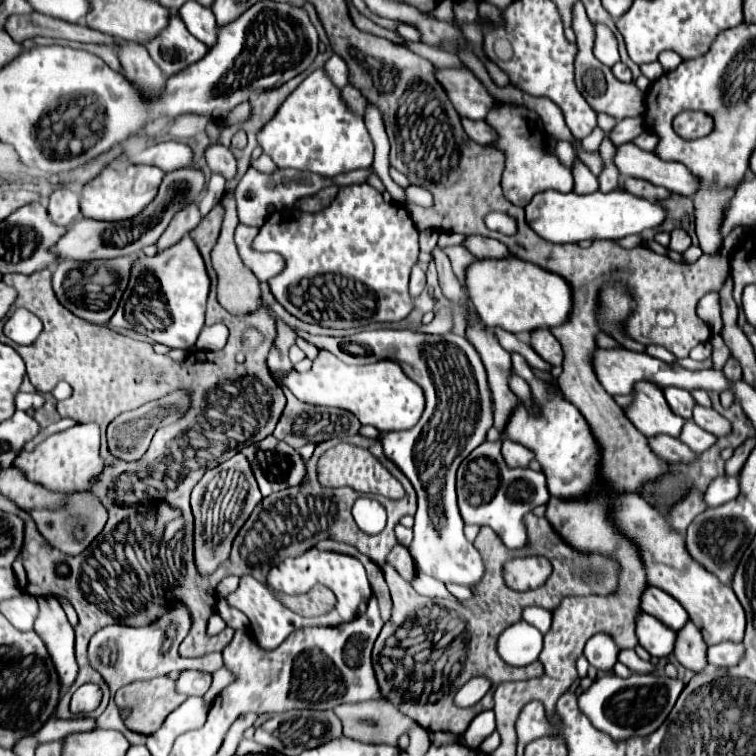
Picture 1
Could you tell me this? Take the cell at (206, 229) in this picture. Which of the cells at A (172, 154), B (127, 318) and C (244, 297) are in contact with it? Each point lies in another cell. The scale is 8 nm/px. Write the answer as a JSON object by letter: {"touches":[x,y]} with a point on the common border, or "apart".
{"A":"apart","B":{"touches":[197,247]},"C":{"touches":[221,225]}}

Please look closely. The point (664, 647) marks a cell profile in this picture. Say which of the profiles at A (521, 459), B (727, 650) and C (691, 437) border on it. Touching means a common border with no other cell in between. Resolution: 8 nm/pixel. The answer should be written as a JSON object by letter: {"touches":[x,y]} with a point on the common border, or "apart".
{"A":"apart","B":"apart","C":"apart"}

